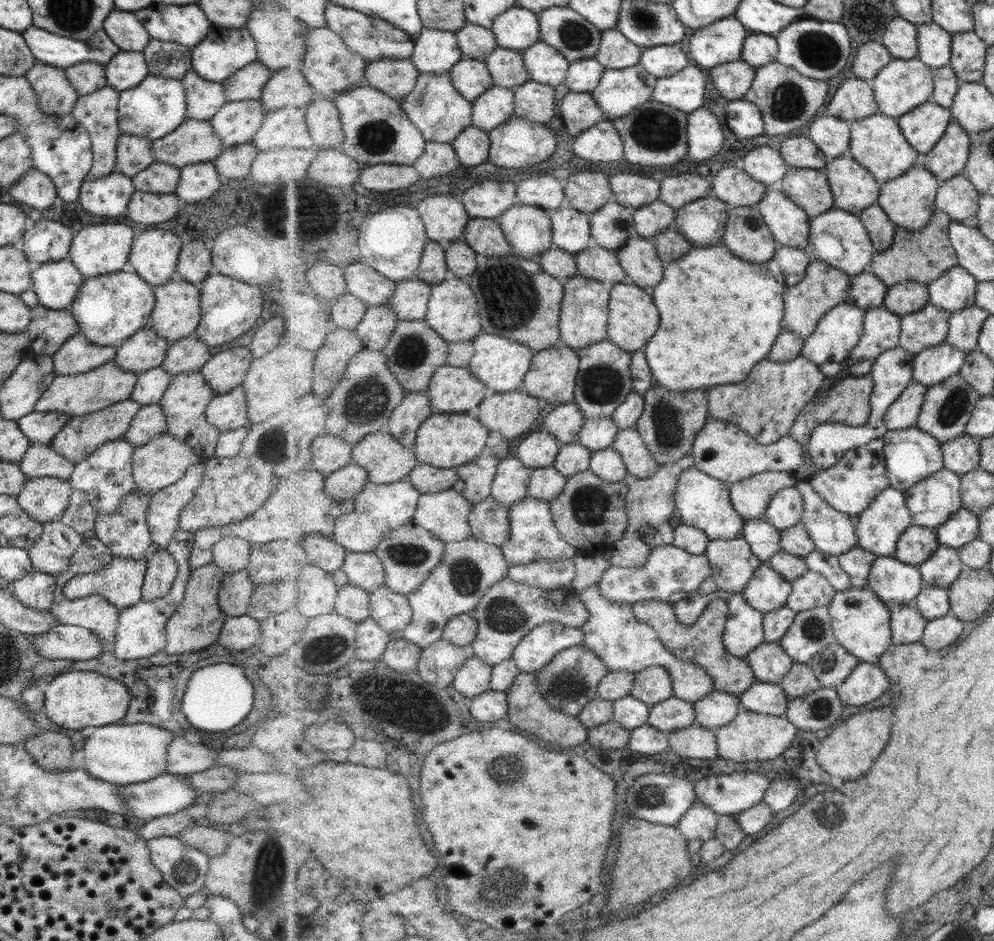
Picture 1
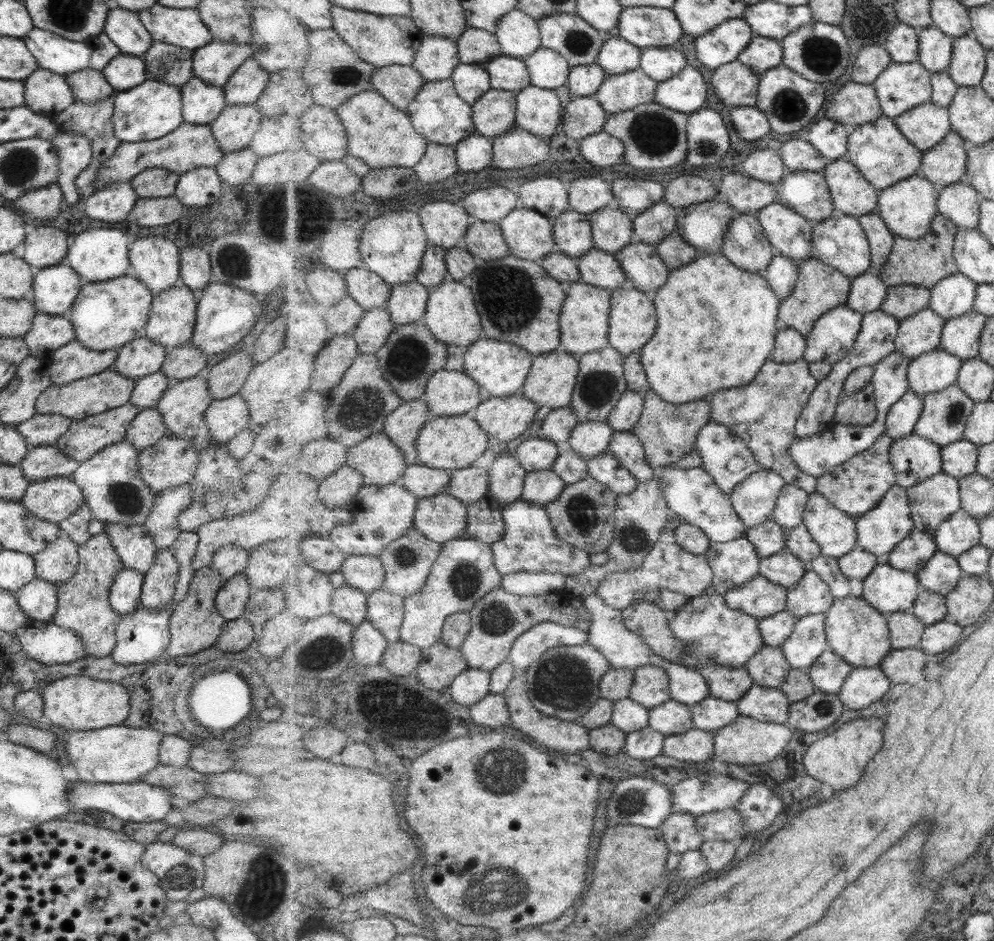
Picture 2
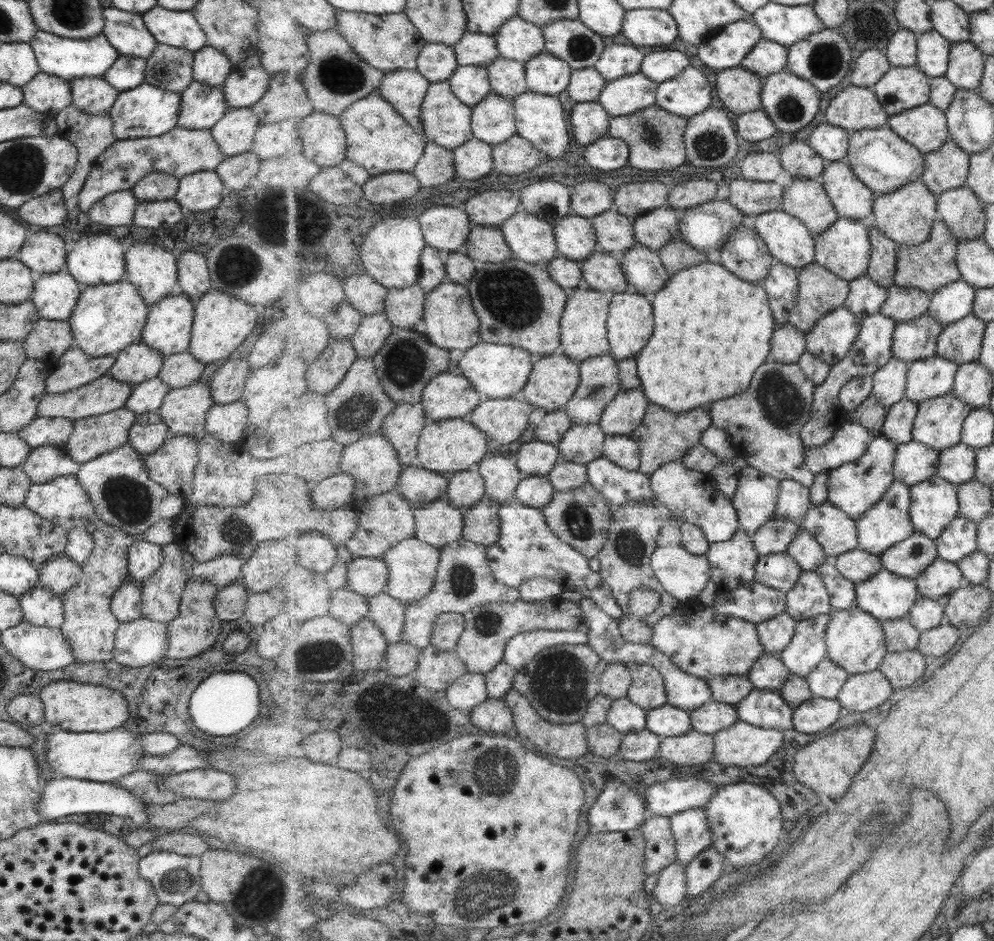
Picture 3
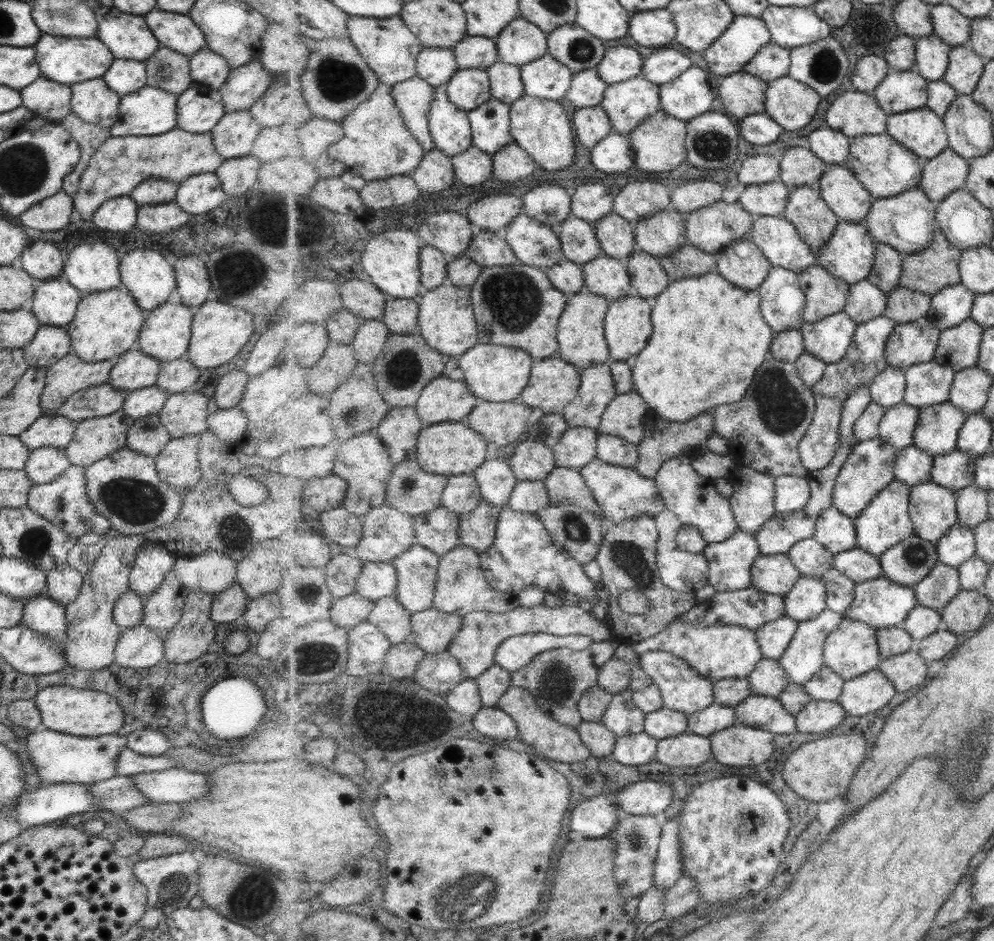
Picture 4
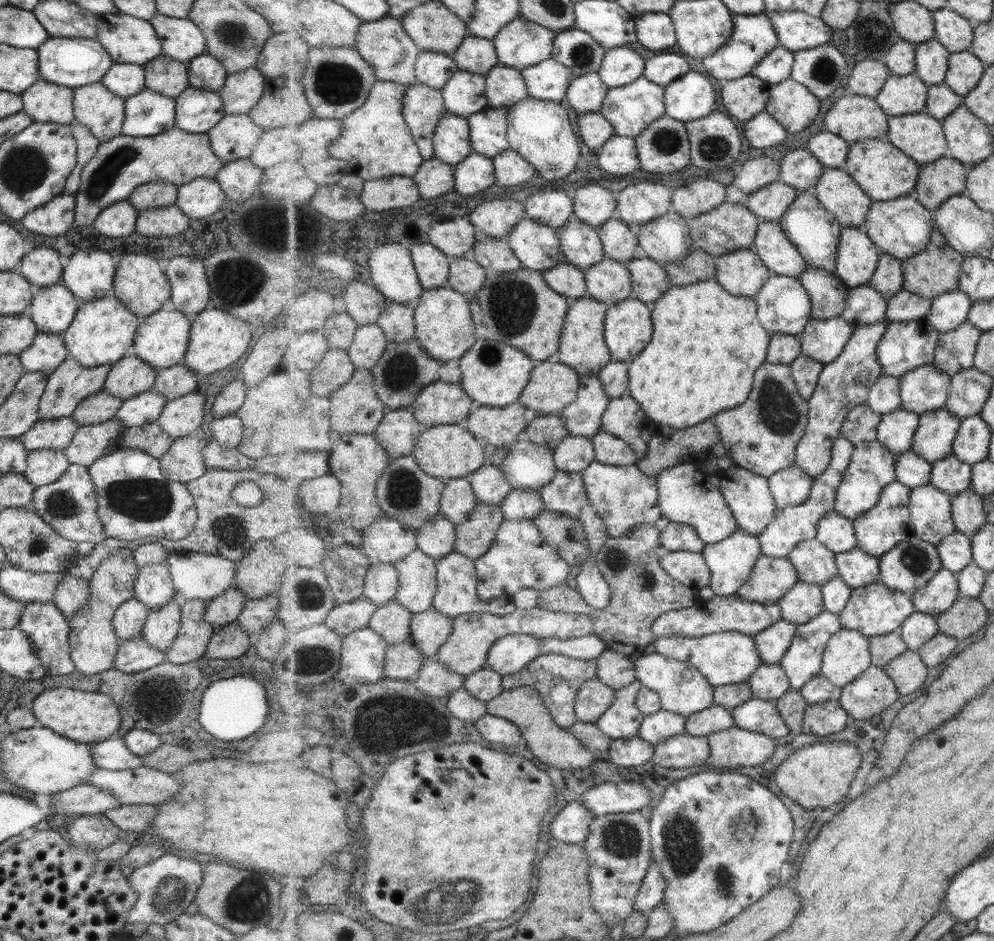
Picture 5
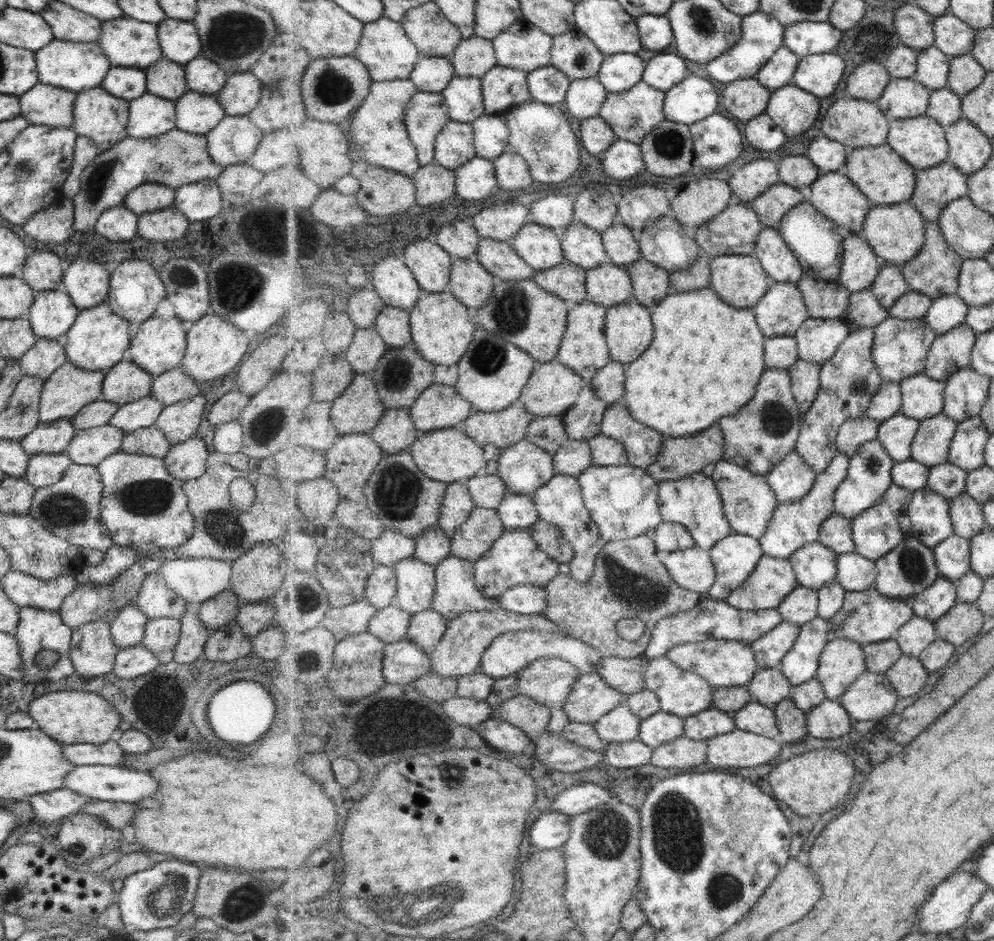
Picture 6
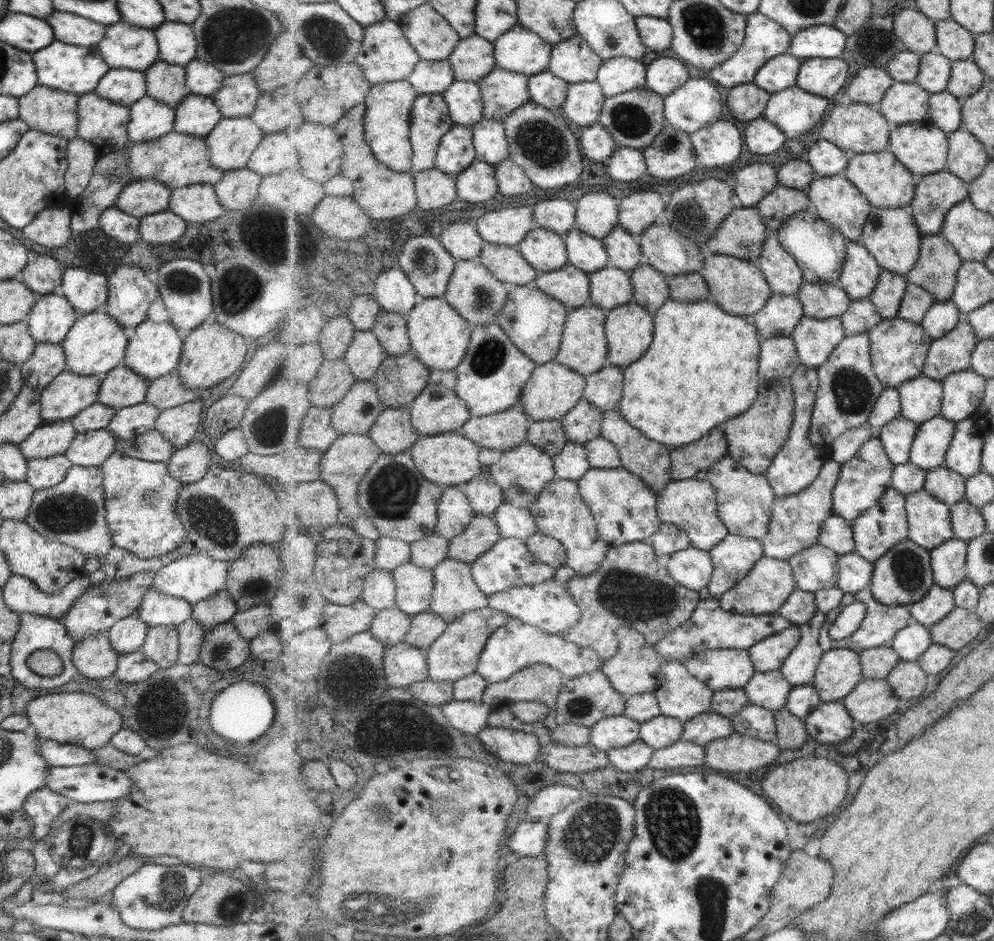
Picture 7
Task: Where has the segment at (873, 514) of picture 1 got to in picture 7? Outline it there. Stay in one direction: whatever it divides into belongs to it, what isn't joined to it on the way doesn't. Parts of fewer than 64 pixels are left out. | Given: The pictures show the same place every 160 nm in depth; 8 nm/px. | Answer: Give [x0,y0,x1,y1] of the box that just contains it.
[852,487,908,561]

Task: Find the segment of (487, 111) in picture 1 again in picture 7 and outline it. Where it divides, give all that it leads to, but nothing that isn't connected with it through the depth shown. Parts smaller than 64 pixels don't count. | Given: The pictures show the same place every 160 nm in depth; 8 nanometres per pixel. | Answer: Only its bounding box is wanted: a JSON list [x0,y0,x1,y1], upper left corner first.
[474,118,510,166]

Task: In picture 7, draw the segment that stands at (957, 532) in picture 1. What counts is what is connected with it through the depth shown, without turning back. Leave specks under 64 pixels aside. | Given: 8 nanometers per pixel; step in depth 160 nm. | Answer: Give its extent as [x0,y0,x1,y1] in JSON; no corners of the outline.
[932,536,968,590]

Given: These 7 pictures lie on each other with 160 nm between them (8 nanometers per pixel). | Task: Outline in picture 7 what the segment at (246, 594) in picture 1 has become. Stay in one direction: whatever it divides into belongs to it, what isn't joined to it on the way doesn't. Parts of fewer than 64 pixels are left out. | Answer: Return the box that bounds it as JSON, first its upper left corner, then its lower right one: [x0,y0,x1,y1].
[190,590,236,633]

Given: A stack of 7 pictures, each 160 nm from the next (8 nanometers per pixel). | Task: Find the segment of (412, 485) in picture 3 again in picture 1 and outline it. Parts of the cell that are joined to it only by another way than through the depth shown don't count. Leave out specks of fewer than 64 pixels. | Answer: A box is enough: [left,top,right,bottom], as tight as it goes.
[407,464,459,494]

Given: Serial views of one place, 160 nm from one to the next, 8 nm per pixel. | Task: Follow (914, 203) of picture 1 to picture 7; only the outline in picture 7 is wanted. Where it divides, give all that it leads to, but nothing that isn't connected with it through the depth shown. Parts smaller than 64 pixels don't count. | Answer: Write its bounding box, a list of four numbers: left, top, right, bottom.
[859,207,923,274]

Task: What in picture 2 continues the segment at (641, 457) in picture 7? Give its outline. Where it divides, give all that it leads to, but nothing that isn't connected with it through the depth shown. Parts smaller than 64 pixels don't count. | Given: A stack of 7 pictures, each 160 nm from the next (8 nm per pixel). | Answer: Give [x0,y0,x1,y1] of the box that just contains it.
[607,390,644,432]

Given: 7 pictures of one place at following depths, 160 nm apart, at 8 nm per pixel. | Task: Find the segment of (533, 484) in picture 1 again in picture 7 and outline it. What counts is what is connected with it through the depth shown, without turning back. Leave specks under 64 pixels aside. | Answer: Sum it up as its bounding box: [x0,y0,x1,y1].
[494,503,538,538]

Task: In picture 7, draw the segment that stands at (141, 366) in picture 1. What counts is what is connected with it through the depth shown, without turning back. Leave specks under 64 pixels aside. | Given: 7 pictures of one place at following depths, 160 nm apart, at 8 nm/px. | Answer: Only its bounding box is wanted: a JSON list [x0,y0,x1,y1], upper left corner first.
[97,365,149,410]

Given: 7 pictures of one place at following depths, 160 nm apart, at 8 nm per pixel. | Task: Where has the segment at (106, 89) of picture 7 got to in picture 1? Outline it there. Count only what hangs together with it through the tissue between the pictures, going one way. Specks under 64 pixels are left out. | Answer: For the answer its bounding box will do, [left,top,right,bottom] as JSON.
[103,51,148,92]

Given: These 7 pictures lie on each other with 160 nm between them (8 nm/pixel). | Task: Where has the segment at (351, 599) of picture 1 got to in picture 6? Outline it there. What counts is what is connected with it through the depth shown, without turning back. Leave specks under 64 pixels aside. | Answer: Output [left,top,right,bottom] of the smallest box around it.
[322,600,378,641]

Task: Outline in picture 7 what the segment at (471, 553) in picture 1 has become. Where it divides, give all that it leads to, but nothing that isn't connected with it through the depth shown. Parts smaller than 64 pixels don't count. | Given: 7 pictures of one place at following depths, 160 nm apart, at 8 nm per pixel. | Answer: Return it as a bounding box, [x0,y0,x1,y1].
[431,558,489,622]

